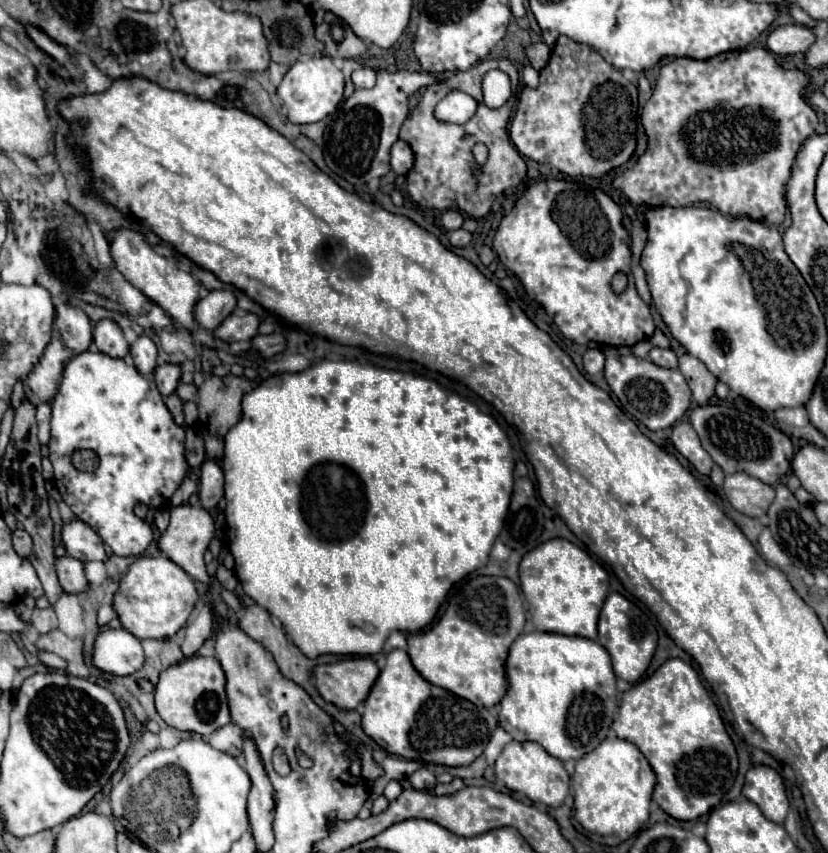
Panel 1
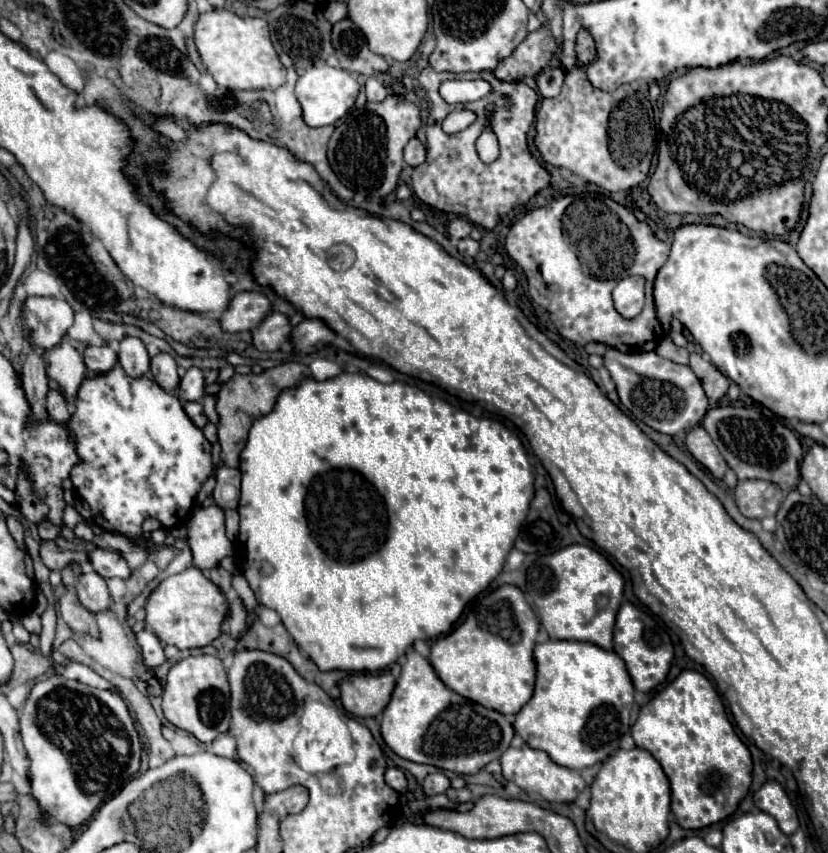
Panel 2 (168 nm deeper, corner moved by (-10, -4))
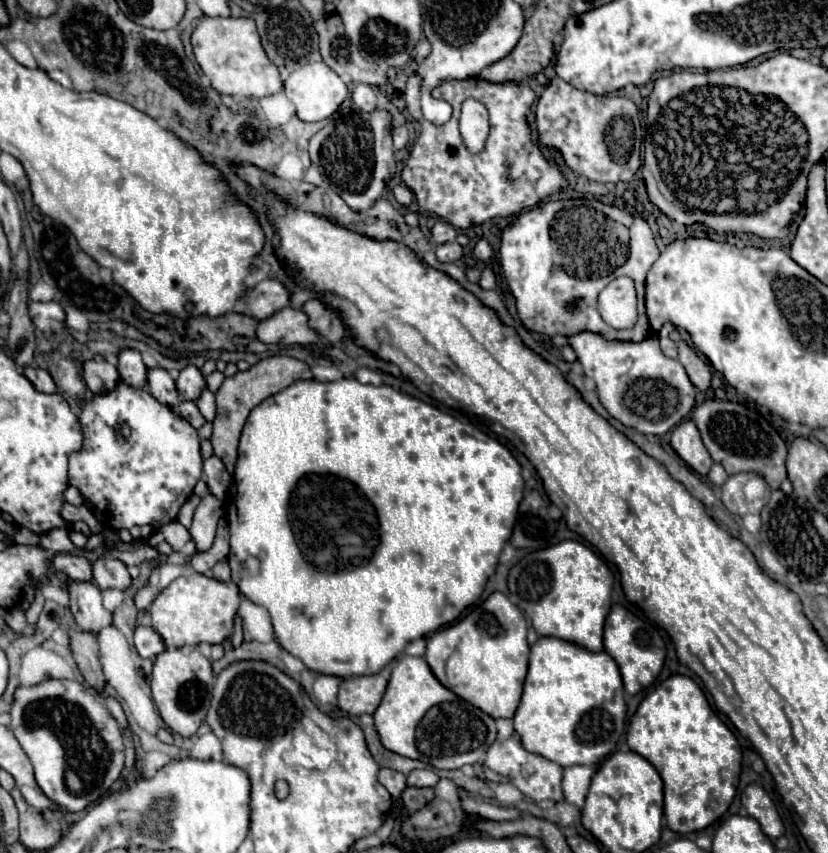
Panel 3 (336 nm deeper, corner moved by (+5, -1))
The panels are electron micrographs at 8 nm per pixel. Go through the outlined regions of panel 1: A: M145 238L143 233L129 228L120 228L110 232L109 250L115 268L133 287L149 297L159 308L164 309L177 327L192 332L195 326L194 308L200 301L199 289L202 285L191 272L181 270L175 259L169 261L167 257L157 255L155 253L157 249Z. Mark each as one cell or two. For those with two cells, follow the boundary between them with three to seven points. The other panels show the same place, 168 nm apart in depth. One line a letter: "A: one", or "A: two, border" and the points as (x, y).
A: one

